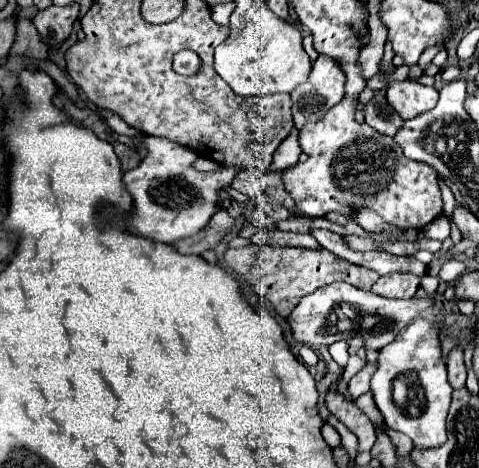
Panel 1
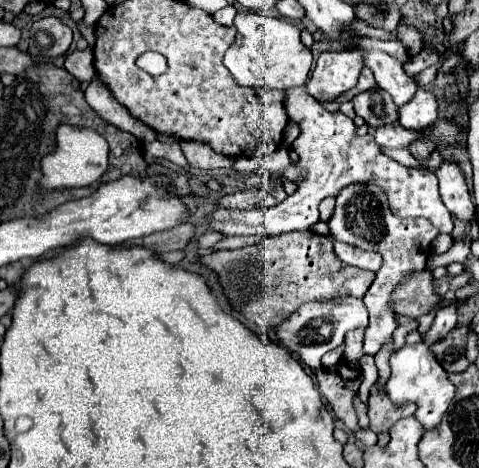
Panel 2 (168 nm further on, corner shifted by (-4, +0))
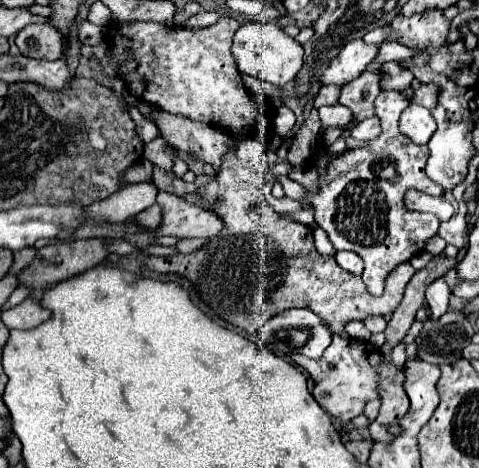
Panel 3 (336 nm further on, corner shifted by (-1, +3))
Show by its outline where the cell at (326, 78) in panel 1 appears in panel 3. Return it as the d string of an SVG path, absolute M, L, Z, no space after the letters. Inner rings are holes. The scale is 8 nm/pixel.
M361 38L347 42L345 48L339 52L339 56L333 58L329 68L323 72L321 82L343 86L355 80L367 68L367 64L377 56L377 52L379 46L365 44Z

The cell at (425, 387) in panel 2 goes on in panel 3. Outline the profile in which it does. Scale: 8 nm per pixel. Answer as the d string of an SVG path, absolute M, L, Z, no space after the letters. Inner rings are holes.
M443 278L431 282L429 288L425 290L425 300L427 300L429 308L435 308L435 318L439 318L447 312L449 296L451 296L451 288L445 284Z

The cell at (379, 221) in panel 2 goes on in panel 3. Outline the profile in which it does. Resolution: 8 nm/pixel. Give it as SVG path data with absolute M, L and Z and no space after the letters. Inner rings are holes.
M381 92L375 102L375 114L381 120L381 134L369 140L367 146L347 148L335 156L319 178L319 190L315 194L307 192L291 178L279 176L287 198L305 202L315 210L315 220L327 232L335 250L353 250L363 258L363 282L373 296L381 296L385 276L397 264L407 262L421 252L425 242L439 230L437 216L411 212L403 204L405 192L413 188L431 196L443 196L445 192L425 174L425 162L429 158L427 146L413 144L397 128L399 116L407 106L409 102L403 92Z

